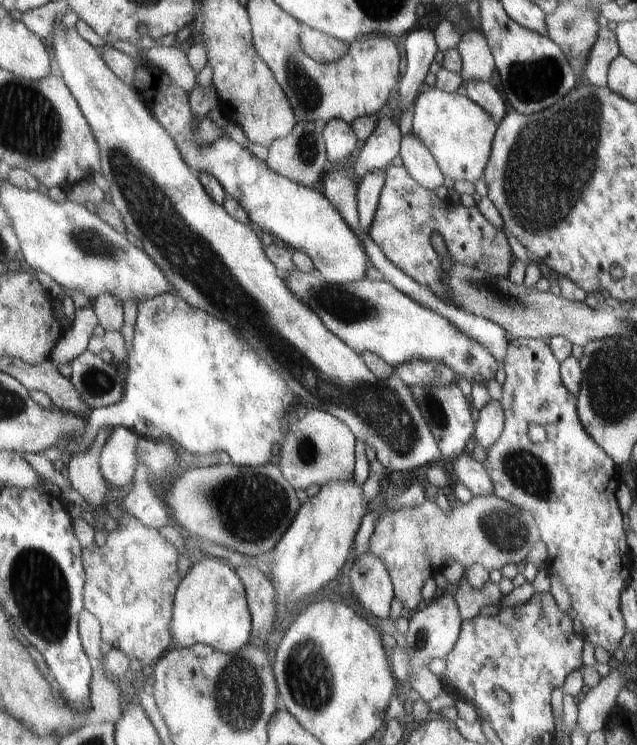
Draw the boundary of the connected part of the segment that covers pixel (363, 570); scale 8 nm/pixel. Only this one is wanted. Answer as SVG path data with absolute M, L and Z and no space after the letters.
M365 552L357 556L350 577L354 596L375 617L390 621L389 608L393 600L394 582L387 565L376 554Z

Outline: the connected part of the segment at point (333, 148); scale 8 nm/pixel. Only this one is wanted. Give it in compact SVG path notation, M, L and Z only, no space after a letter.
M333 119L322 125L328 157L333 164L349 158L359 146L353 125L345 119Z

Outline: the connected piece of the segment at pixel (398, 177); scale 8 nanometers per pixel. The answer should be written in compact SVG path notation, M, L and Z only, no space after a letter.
M404 164L390 165L385 171L386 183L381 191L369 233L395 266L452 304L446 298L447 288L441 280L441 258L431 244L433 234L438 232L445 242L450 258L454 261L478 268L487 274L508 278L513 250L509 246L506 230L499 230L493 226L478 206L466 207L461 202L455 204L449 198L441 200L431 189L419 184Z

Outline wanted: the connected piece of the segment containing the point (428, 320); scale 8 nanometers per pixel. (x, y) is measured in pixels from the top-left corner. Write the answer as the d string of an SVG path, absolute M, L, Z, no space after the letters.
M302 270L283 276L291 292L314 310L333 334L360 355L366 352L378 354L394 368L413 359L437 361L445 363L458 377L466 378L471 384L485 386L503 367L488 348L466 335L446 317L417 304L387 280L365 279L358 283L339 284L328 281L317 272Z

